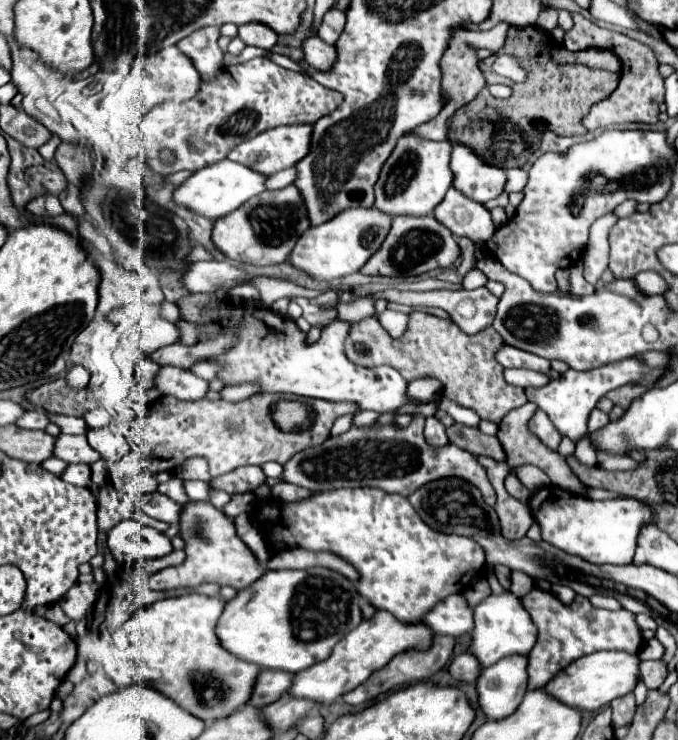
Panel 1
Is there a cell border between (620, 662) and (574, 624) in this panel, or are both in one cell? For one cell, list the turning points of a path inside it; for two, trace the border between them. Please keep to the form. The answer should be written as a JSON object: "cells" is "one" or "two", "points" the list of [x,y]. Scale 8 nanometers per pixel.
{"cells":"two","points":[[543,688],[561,669],[566,669],[573,661],[597,651],[624,651],[625,653],[637,654]]}

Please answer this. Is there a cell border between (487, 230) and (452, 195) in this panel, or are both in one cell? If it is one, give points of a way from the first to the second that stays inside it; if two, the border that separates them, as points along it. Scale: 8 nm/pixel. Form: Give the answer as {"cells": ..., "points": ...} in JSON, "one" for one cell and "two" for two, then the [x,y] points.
{"cells":"one","points":[[482,223]]}

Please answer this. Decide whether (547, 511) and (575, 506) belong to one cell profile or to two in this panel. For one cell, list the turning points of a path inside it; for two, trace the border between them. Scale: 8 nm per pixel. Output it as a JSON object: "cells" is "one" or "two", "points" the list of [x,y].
{"cells":"one","points":[[561,502]]}

